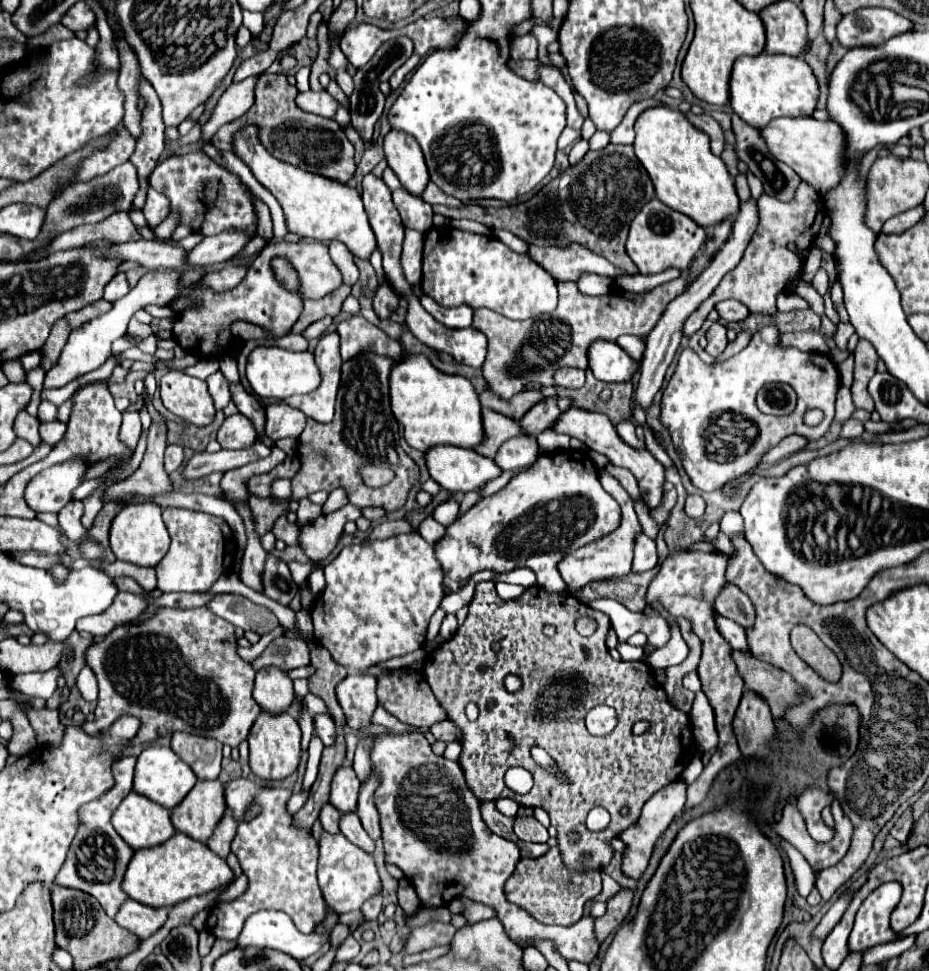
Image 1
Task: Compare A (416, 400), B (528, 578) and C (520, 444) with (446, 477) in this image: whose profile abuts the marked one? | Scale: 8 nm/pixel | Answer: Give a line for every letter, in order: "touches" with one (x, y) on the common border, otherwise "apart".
A: touches (450, 445)
B: apart
C: touches (497, 465)

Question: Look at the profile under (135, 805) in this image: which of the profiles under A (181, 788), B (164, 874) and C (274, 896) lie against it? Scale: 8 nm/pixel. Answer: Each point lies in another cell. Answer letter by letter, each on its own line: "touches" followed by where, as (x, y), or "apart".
A: touches (151, 800)
B: touches (156, 845)
C: apart

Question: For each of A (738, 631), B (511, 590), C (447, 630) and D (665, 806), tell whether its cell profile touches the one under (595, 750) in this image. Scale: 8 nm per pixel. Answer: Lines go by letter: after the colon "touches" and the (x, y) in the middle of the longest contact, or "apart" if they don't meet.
A: apart
B: touches (506, 598)
C: touches (452, 634)
D: touches (645, 803)

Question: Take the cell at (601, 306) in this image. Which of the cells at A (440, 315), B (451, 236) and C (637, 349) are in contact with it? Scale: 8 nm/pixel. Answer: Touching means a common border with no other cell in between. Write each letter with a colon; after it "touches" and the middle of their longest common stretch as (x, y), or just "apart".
A: touches (472, 317)
B: touches (523, 319)
C: touches (630, 334)

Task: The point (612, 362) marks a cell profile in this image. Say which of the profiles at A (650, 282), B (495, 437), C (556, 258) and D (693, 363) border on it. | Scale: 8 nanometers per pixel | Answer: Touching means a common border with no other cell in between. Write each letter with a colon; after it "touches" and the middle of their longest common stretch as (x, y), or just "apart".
A: apart
B: apart
C: apart
D: apart

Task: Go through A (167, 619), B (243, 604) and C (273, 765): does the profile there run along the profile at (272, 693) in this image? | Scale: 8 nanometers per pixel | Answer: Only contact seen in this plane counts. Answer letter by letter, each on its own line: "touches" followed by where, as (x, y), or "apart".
A: touches (252, 694)
B: apart
C: touches (274, 713)

